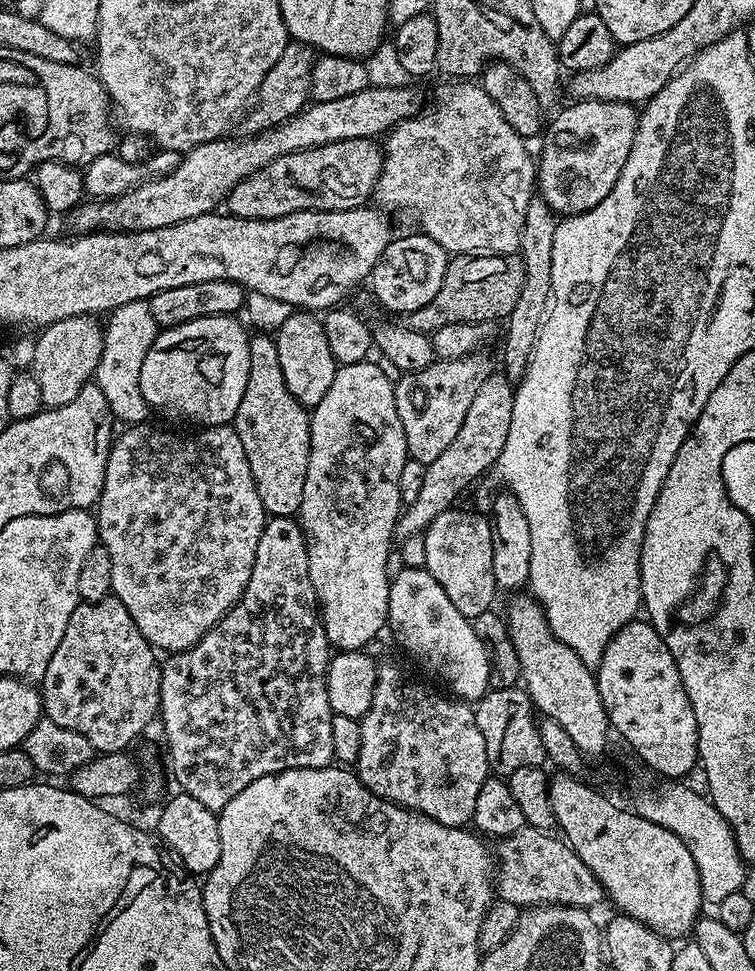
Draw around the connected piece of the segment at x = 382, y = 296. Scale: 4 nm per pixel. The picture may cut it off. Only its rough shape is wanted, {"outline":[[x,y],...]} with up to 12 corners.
{"outline":[[429,236],[393,239],[373,294],[407,314],[438,294],[449,253]]}

